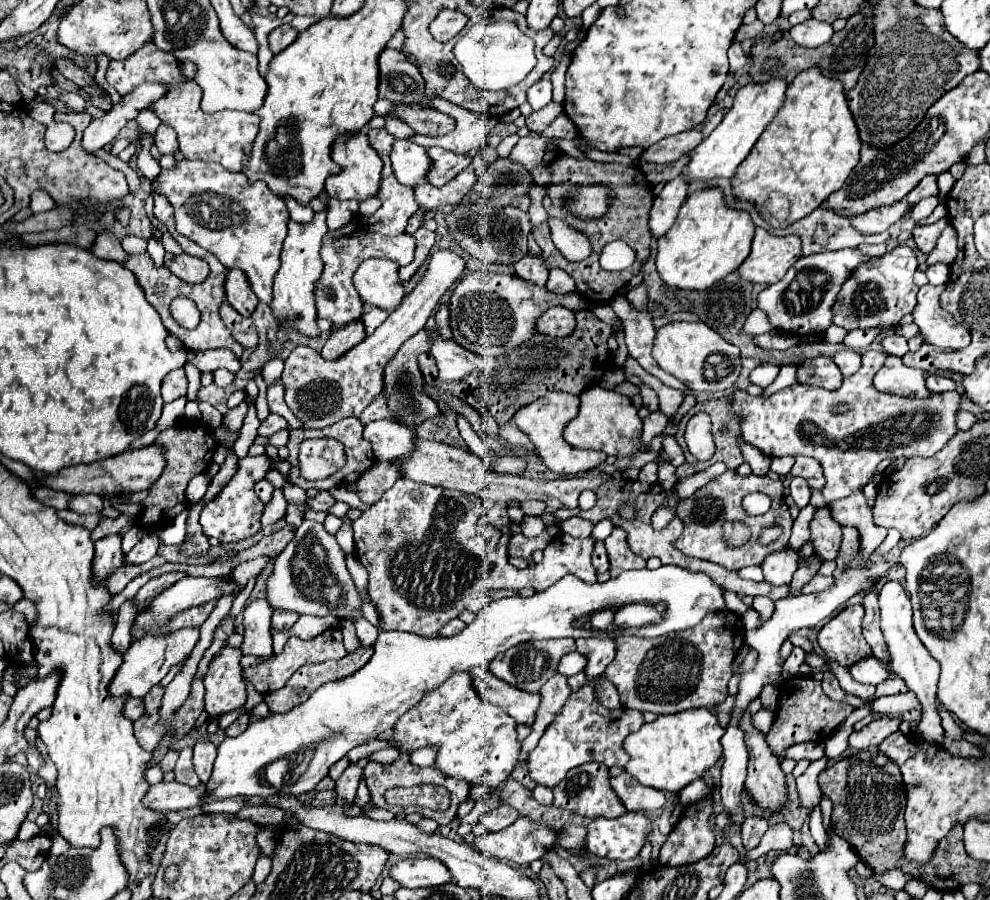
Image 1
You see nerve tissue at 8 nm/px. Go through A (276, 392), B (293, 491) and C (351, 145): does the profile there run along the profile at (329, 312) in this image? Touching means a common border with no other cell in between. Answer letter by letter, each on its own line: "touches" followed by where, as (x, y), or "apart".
A: apart
B: apart
C: touches (380, 187)

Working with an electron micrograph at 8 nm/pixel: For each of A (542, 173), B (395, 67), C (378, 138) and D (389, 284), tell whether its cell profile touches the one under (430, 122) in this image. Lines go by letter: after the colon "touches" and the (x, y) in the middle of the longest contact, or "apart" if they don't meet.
A: apart
B: touches (406, 104)
C: apart
D: apart

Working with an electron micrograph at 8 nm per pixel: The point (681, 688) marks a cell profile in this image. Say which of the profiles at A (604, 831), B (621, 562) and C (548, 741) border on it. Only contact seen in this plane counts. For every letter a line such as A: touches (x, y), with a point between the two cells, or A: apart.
A: apart
B: apart
C: touches (631, 708)

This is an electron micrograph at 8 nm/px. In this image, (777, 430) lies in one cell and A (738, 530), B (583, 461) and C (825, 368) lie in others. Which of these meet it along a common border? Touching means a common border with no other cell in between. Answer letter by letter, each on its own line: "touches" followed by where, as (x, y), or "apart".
A: apart
B: apart
C: touches (820, 387)

